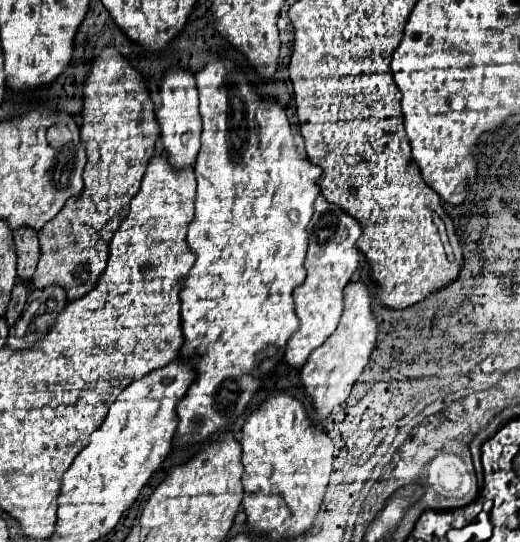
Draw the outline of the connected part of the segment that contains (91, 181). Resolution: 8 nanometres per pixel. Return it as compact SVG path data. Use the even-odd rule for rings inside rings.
M104 48L102 54L94 58L84 82L80 128L80 138L88 154L84 190L82 194L68 198L60 214L38 232L40 262L32 278L36 288L58 284L66 290L68 300L76 300L94 288L98 276L106 268L108 244L122 218L128 214L132 196L140 190L158 136L160 126L144 76L116 48Z

